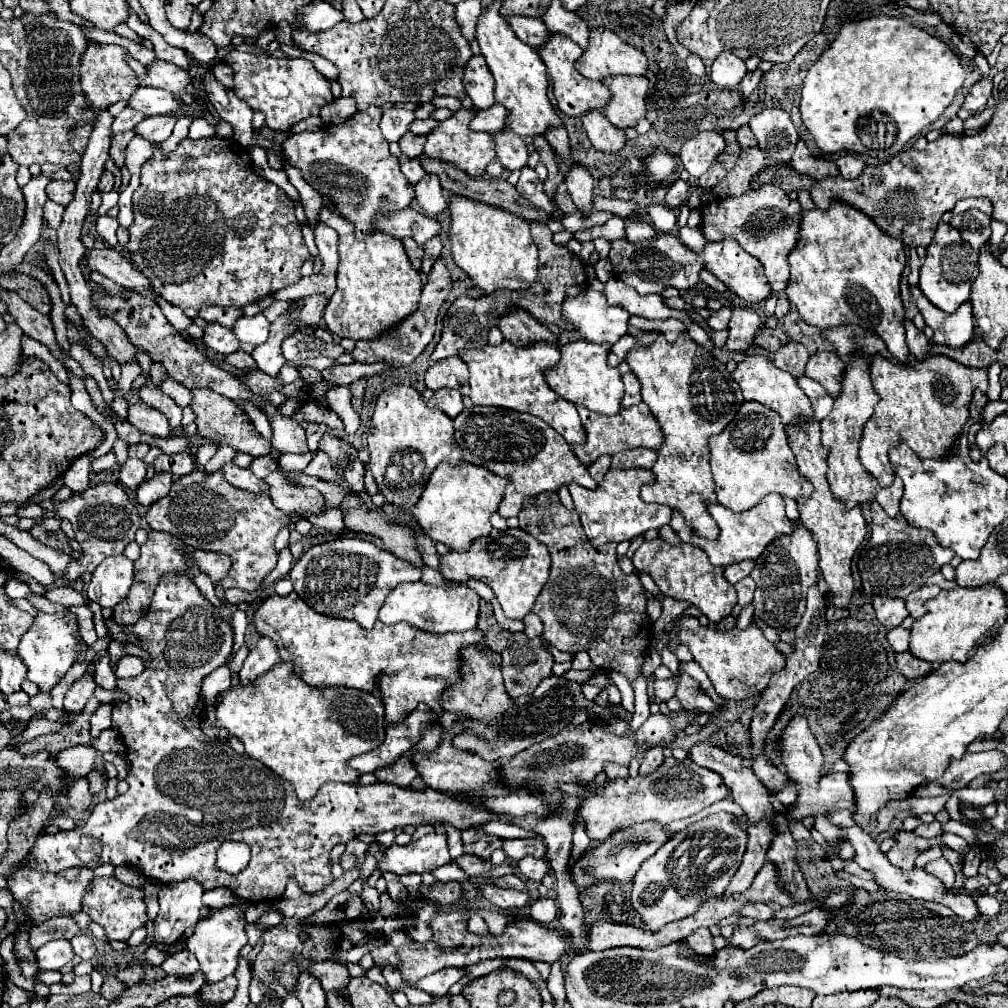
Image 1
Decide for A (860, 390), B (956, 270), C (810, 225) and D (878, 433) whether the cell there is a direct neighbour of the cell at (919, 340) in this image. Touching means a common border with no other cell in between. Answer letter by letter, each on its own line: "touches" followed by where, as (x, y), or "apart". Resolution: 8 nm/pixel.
A: apart
B: apart
C: touches (905, 339)
D: touches (919, 359)

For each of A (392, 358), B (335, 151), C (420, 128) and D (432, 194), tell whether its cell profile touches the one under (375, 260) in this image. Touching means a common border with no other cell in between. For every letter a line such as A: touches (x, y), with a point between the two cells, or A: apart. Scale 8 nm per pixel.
A: touches (399, 320)
B: touches (354, 226)
C: apart
D: apart

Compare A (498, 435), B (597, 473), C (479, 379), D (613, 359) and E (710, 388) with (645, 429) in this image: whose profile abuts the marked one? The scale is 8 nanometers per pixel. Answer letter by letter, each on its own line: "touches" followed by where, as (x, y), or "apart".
A: touches (576, 456)
B: touches (599, 457)
C: touches (581, 425)
D: apart
E: touches (656, 422)

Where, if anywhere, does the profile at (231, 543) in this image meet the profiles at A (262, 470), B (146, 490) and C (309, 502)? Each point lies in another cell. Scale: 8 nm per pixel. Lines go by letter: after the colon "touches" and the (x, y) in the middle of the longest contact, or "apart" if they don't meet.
A: apart
B: touches (165, 496)
C: touches (276, 507)

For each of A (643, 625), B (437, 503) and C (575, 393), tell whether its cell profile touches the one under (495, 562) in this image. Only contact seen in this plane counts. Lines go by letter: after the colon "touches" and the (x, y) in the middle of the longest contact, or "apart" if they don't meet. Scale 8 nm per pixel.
A: touches (548, 574)
B: touches (471, 542)
C: apart

